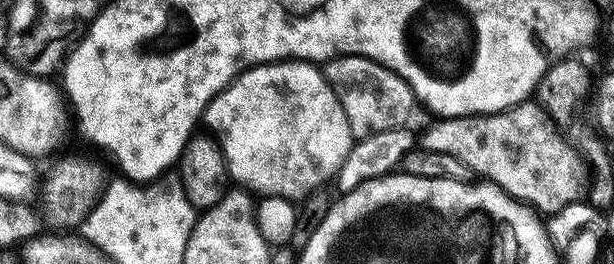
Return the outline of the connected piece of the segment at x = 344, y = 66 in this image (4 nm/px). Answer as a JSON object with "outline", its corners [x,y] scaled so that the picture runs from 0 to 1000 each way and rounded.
{"outline":[[[546,212],[542,227],[531,231],[537,246],[537,292],[531,303],[534,326],[546,341],[547,367],[557,364],[554,402],[564,394],[560,428],[570,424],[565,439],[567,477],[577,470],[572,508],[578,515],[578,534],[599,523],[606,508],[619,508],[616,485],[622,492],[638,492],[635,470],[643,485],[655,481],[648,455],[656,455],[661,473],[669,466],[669,439],[678,424],[678,383],[674,345],[668,333],[655,333],[655,299],[638,265],[632,265],[625,246],[616,242],[611,227],[601,227],[591,212]]]}

